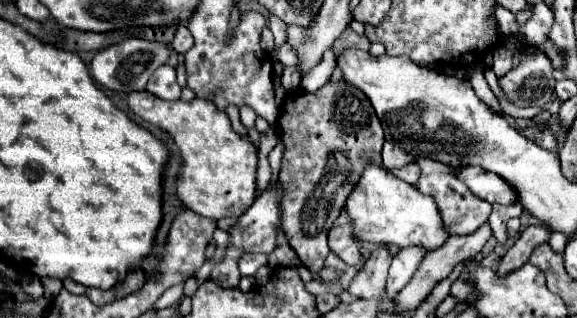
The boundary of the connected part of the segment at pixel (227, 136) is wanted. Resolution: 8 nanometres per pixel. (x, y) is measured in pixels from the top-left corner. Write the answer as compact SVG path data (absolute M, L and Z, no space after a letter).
M142 90L142 92L132 92L128 96L128 106L144 122L162 128L164 132L168 132L174 138L174 142L180 150L180 158L182 158L180 174L176 180L176 190L178 190L178 198L190 210L194 210L200 216L220 220L220 218L228 218L228 216L240 216L250 208L250 204L256 198L256 166L258 166L256 148L250 142L250 138L242 138L232 130L230 118L226 116L226 112L220 112L216 108L216 104L212 104L212 100L194 98L190 102L184 102L184 100L170 102L170 100L156 98L154 94Z

